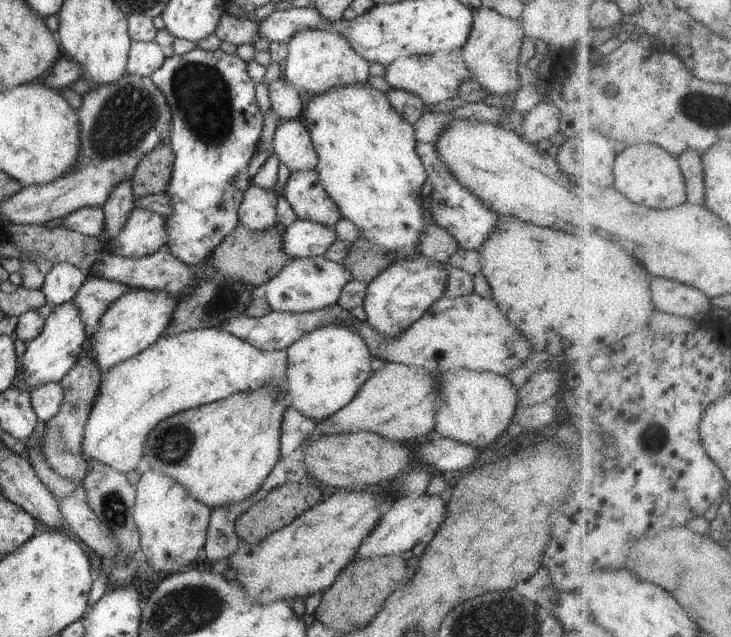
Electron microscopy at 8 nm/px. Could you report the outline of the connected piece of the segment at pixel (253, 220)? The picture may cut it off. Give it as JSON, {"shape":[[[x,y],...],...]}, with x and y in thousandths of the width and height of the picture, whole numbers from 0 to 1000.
{"shape":[[[343,289],[334,301],[326,336],[328,349],[345,364],[358,364],[378,355],[378,319],[382,305],[380,297],[364,297]]]}

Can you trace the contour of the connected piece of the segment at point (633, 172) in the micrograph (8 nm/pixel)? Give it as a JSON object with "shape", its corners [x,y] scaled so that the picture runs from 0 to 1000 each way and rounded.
{"shape":[[[876,226],[865,229],[856,239],[847,239],[847,248],[843,257],[843,289],[862,314],[870,314],[873,320],[895,328],[922,328],[943,317],[941,283],[930,257],[930,250],[912,232],[900,226]]]}

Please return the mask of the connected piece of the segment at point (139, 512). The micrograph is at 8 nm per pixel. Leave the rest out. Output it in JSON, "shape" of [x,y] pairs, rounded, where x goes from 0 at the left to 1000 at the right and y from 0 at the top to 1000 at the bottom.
{"shape":[[[204,736],[182,749],[183,819],[192,838],[192,874],[216,898],[241,900],[267,885],[280,856],[287,794],[263,782],[260,772],[222,741]]]}

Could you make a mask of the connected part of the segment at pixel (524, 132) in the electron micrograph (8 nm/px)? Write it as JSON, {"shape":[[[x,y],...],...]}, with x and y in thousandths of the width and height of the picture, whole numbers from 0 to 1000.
{"shape":[[[739,160],[725,176],[714,179],[714,198],[706,207],[728,224],[754,218],[766,206],[766,173],[752,160]]]}

